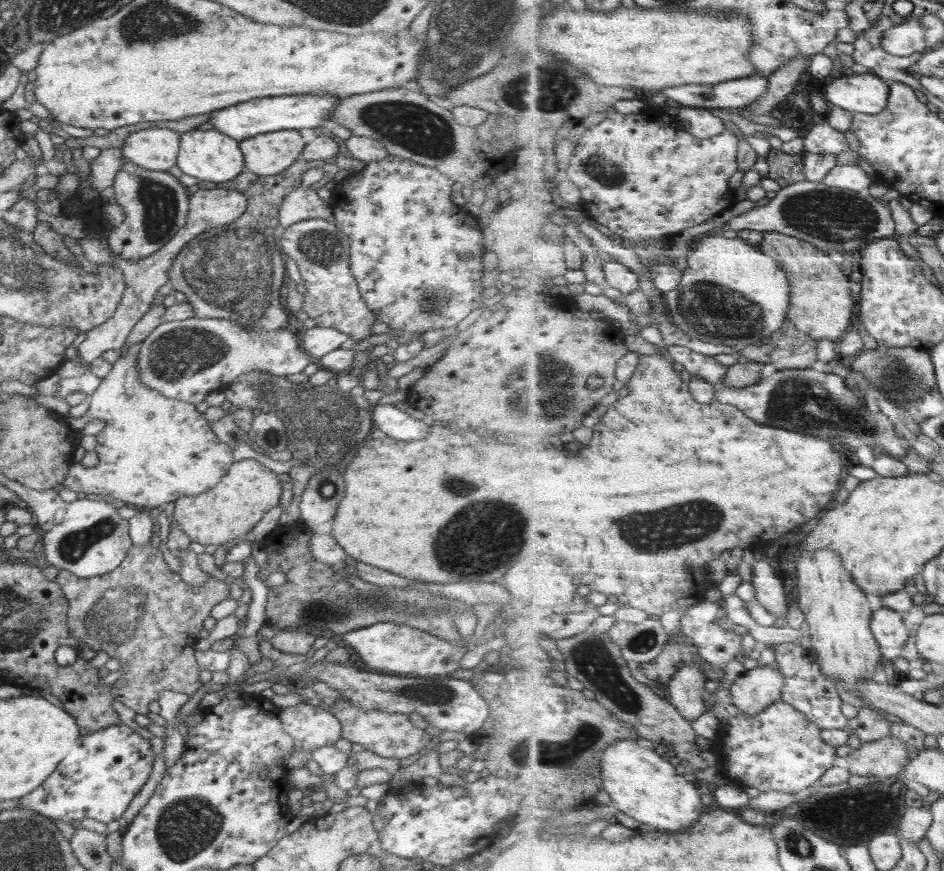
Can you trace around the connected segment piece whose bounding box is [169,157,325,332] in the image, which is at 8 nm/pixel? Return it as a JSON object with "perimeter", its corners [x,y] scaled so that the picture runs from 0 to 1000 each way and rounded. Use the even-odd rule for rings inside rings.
{"perimeter":[[[318,180],[293,201],[281,203],[258,195],[242,211],[231,211],[231,216],[244,216],[244,211],[246,216],[252,216],[251,219],[261,225],[262,241],[248,256],[225,262],[201,276],[184,295],[179,309],[179,325],[182,332],[196,338],[196,344],[204,354],[206,364],[246,367],[256,377],[271,381],[299,379],[305,374],[306,359],[297,348],[297,332],[300,330],[300,334],[304,335],[309,321],[302,309],[303,299],[294,274],[289,268],[296,257],[296,240],[303,224],[321,214],[320,201],[324,195],[342,192],[343,188],[344,185],[341,184],[326,185]]]}

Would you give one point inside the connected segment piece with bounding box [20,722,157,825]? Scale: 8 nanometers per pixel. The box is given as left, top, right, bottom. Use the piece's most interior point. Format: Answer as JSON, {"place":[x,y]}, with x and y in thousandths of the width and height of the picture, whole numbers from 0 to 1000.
{"place":[109,886]}

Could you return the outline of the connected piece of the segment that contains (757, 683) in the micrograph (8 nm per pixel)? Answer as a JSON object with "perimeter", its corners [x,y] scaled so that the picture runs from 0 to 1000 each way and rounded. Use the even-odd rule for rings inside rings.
{"perimeter":[[[821,761],[804,763],[776,785],[775,806],[792,825],[801,825],[829,803],[832,786],[832,775]]]}

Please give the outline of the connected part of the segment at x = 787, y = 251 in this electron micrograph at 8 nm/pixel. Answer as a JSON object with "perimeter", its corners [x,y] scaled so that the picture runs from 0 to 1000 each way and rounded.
{"perimeter":[[[811,266],[811,274],[805,285],[820,297],[827,301],[827,308],[836,316],[840,328],[840,350],[837,354],[836,367],[864,390],[881,388],[889,393],[907,372],[905,354],[908,341],[903,338],[900,319],[892,312],[890,300],[881,299],[883,292],[871,289],[858,278],[834,271],[824,266]]]}

